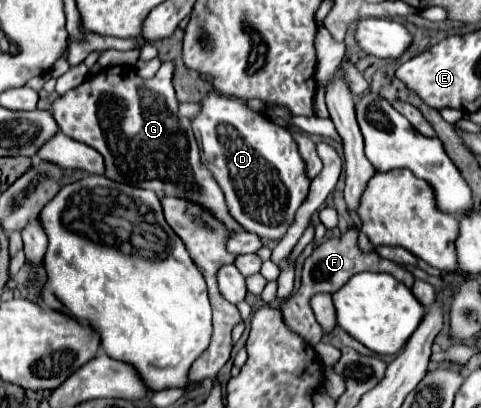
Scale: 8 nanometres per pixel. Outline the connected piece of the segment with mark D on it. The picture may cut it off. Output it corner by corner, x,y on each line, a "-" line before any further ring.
211,92
201,100
203,112
193,120
193,130
199,136
203,162
219,182
229,214
249,232
257,232
265,240
279,240
293,222
301,200
309,192
305,162
297,150
293,136
253,112
243,100

